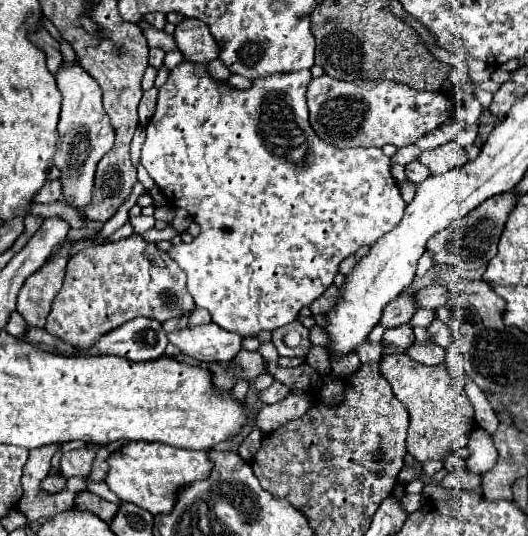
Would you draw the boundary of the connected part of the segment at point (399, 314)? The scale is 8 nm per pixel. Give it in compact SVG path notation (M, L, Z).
M403 293L403 295L399 295L397 299L393 299L393 301L385 307L385 311L383 311L381 319L379 319L379 325L385 327L385 329L405 325L405 323L413 317L415 311L417 311L417 307L415 307L413 295Z

